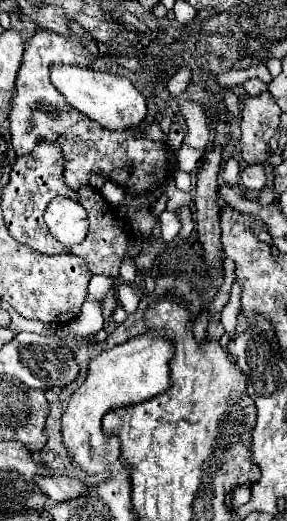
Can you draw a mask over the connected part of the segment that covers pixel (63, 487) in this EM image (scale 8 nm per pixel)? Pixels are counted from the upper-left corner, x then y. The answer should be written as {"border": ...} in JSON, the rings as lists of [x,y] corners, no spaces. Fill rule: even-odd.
{"border":[[[42,476],[42,478],[36,478],[36,482],[40,490],[50,500],[54,500],[54,504],[66,502],[70,498],[78,498],[86,492],[86,486],[80,480],[74,480],[68,476]]]}

